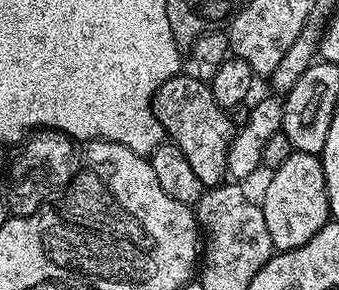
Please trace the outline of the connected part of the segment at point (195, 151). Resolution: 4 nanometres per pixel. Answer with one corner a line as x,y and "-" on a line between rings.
187,72
175,74
163,82
152,97
152,110
165,135
182,148
182,156
186,156
191,170
198,180
202,180
204,187
221,185
229,177
228,153
234,127
228,119
228,111
220,107
218,100
214,100
209,83
192,78

